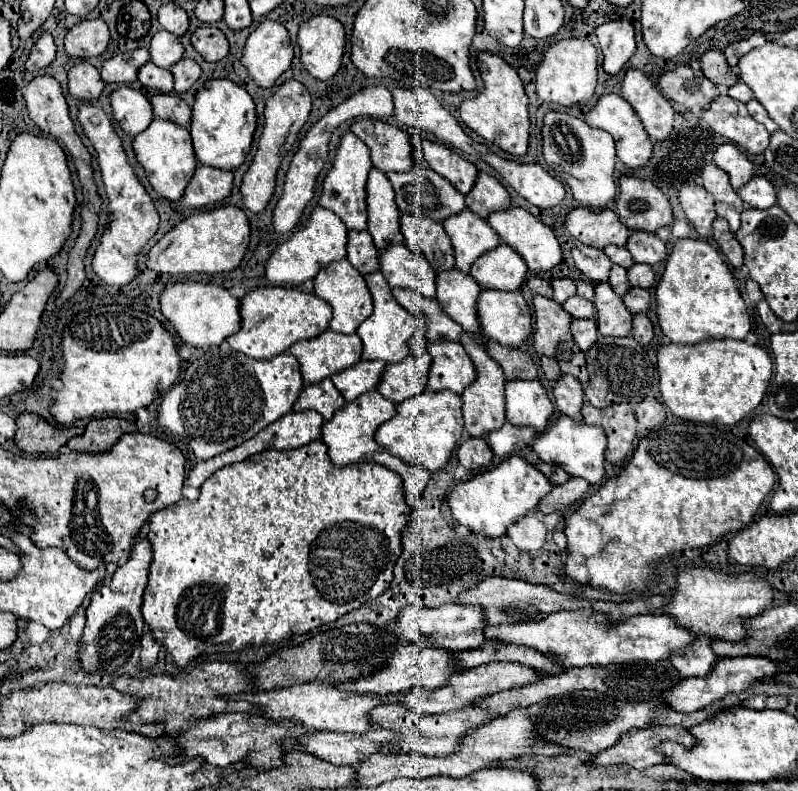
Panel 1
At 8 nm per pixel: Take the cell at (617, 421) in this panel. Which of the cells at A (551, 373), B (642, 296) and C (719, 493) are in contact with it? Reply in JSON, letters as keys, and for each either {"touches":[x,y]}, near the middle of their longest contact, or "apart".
{"A":"apart","B":"apart","C":{"touches":[630,457]}}

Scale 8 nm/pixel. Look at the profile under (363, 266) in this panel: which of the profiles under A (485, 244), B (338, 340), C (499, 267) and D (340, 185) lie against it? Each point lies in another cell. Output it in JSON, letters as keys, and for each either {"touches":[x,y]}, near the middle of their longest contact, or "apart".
{"A":"apart","B":"apart","C":"apart","D":{"touches":[357,230]}}

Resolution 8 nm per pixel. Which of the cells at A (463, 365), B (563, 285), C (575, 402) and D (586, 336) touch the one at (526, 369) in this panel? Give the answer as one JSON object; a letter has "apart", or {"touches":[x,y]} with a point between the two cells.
{"A":"apart","B":"apart","C":"apart","D":"apart"}

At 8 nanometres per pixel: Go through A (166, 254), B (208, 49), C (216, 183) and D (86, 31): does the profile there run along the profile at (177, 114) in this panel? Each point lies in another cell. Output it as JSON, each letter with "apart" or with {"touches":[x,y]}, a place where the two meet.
{"A":"apart","B":"apart","C":"apart","D":"apart"}

